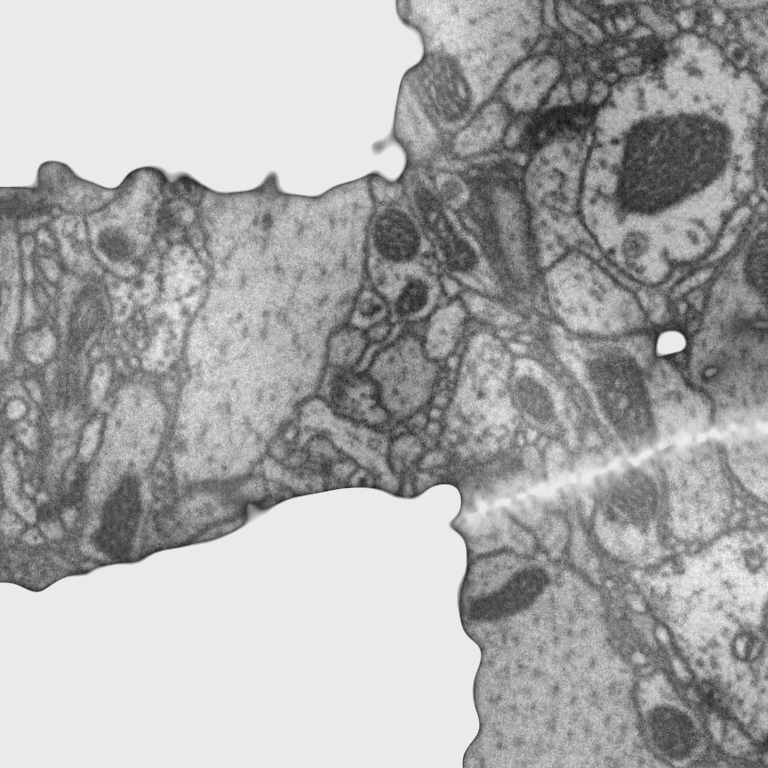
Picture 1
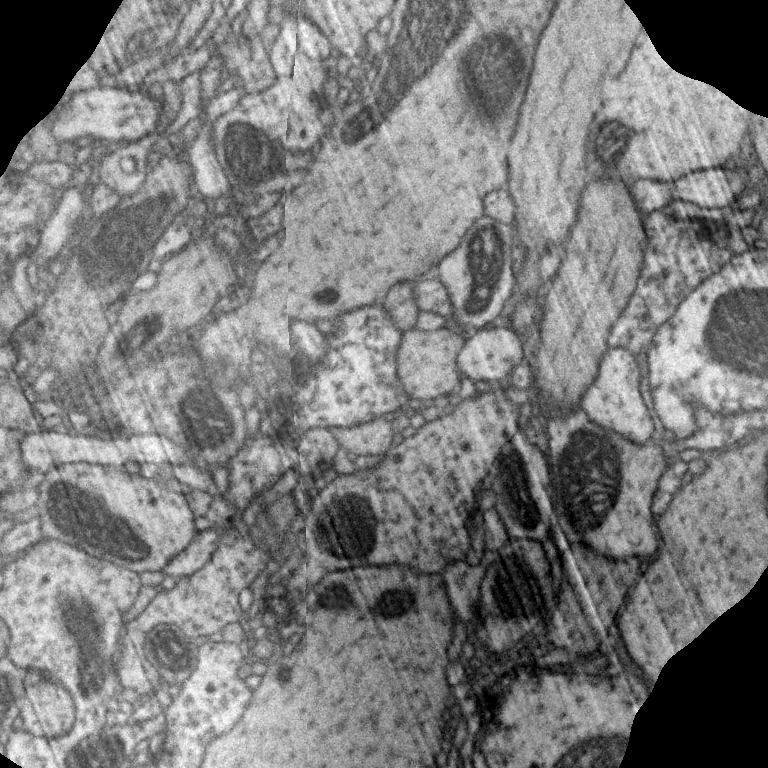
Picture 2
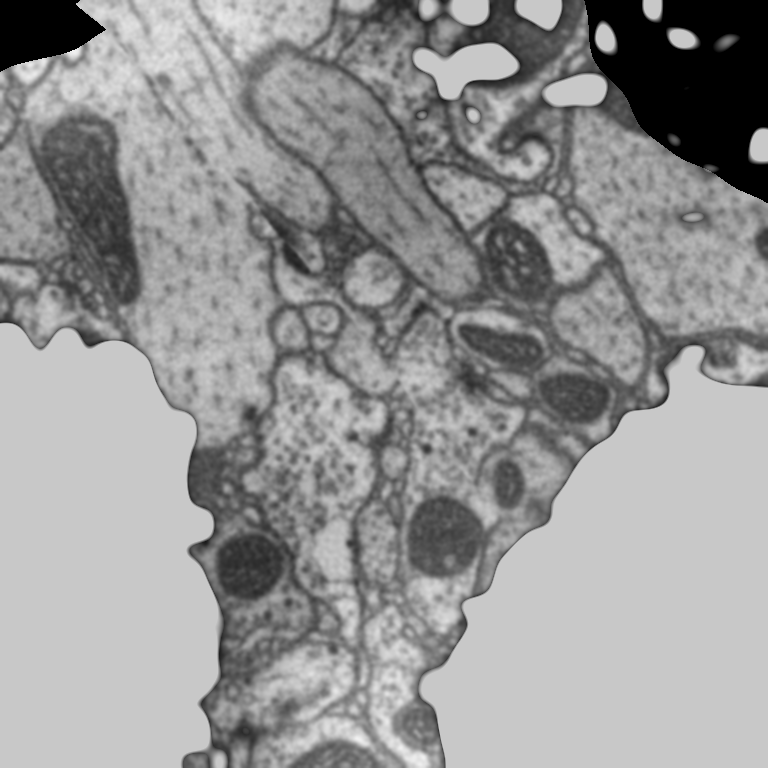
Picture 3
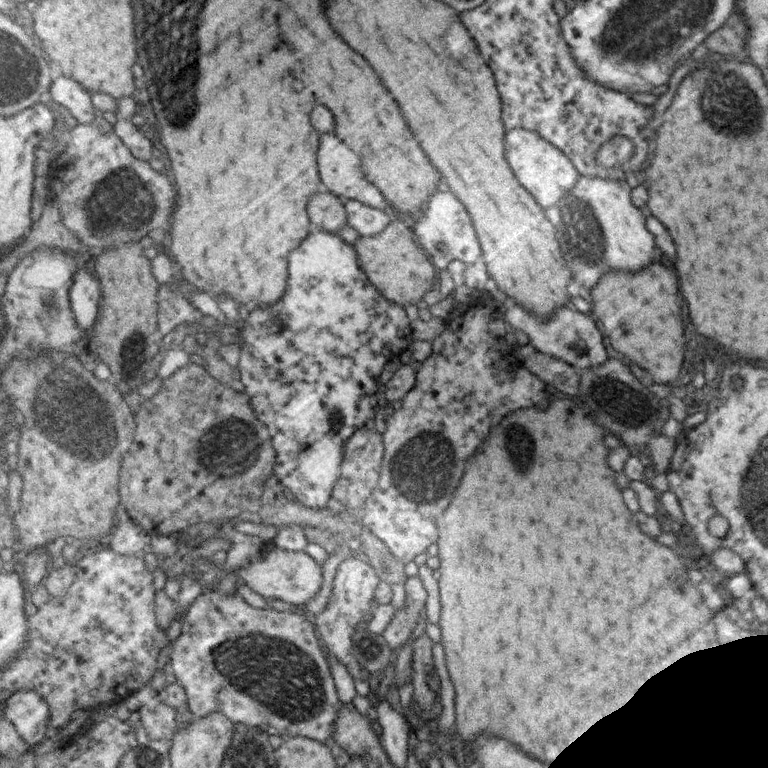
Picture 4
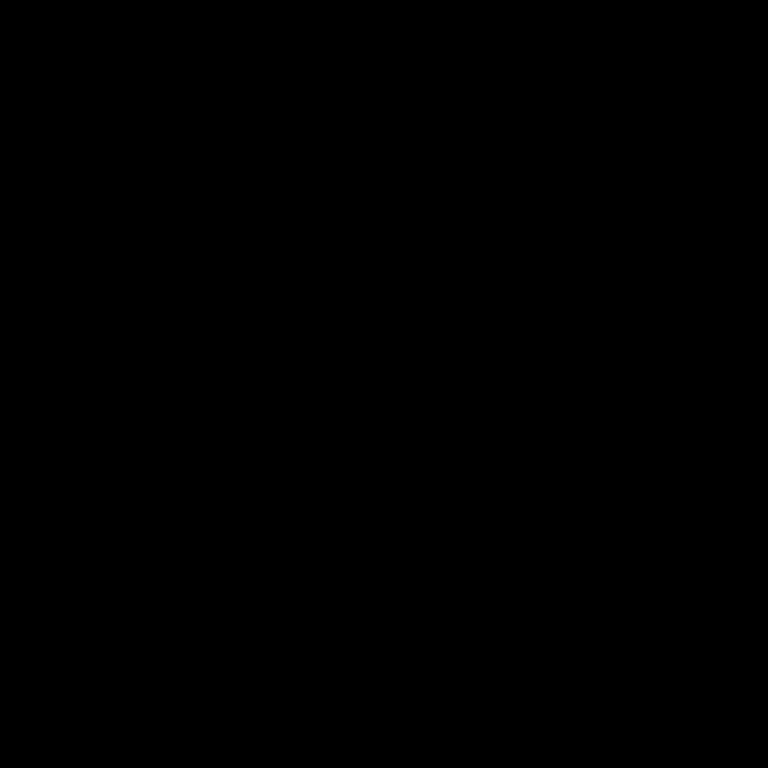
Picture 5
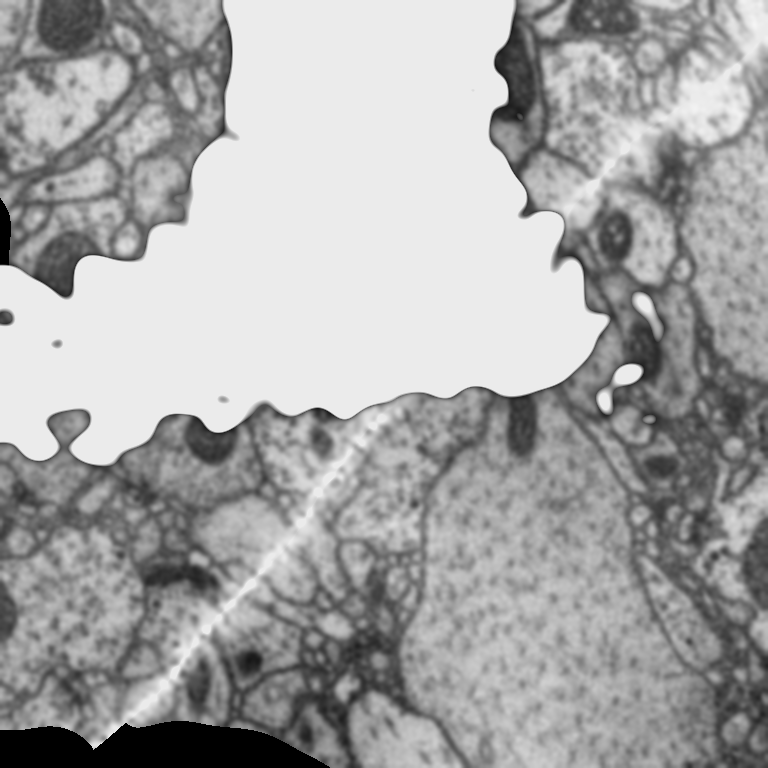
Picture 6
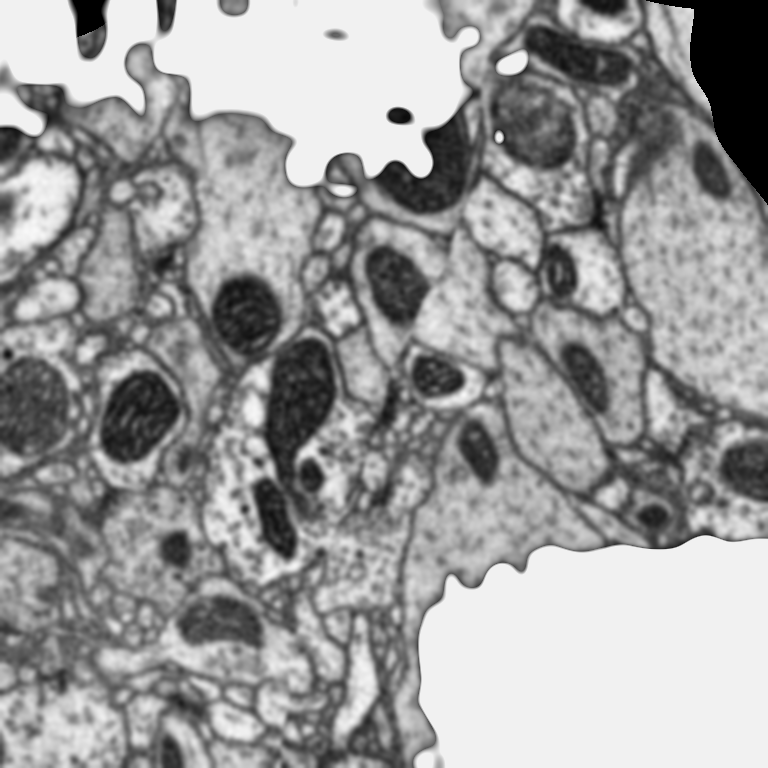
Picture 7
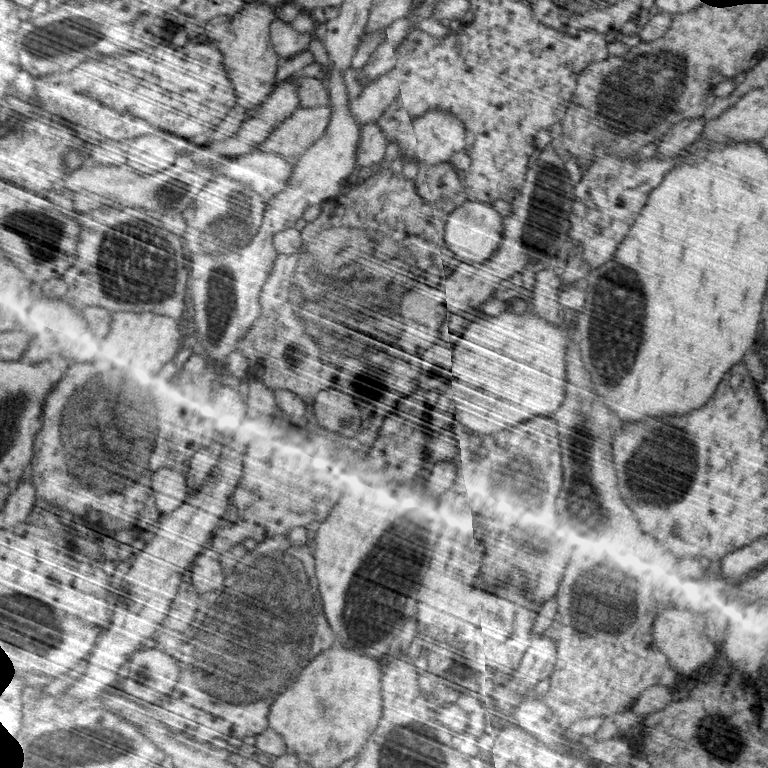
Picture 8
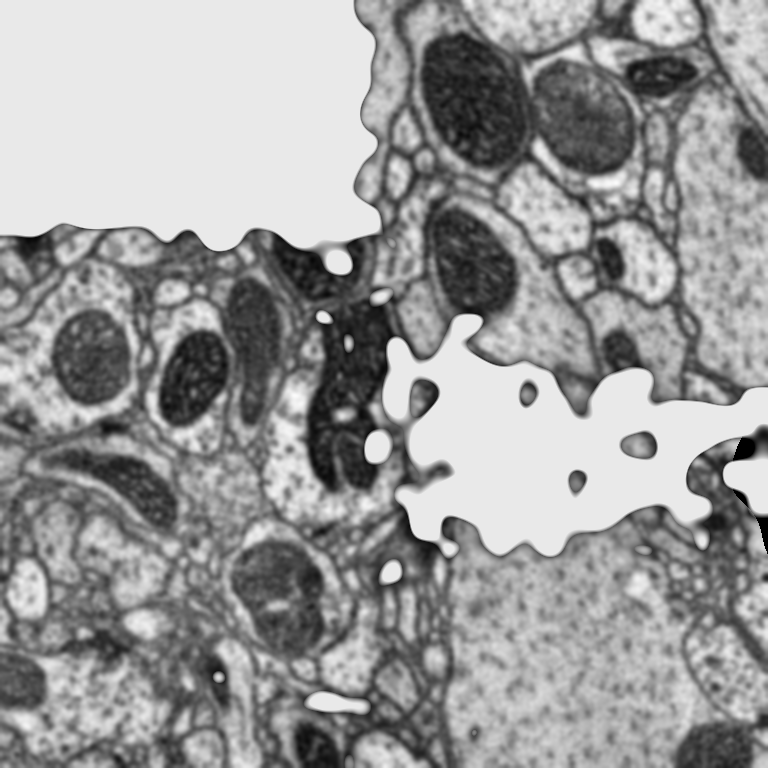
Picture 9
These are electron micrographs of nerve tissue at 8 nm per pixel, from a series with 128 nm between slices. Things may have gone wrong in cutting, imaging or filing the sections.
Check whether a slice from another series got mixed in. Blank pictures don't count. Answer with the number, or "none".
8

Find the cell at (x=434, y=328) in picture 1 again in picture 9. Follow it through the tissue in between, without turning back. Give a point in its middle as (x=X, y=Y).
(x=578, y=273)

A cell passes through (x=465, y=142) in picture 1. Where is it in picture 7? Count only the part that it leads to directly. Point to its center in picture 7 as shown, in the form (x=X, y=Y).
(x=608, y=69)

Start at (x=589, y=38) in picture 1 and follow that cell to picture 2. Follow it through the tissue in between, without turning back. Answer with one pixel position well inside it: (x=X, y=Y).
(x=679, y=210)

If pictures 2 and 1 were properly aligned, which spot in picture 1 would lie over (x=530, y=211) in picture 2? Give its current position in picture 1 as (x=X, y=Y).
(x=413, y=179)

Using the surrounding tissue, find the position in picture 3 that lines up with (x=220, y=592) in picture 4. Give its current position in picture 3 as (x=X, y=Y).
(x=275, y=710)

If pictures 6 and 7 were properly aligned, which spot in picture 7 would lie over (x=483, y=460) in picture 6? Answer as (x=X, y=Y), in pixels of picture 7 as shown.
(x=451, y=524)

